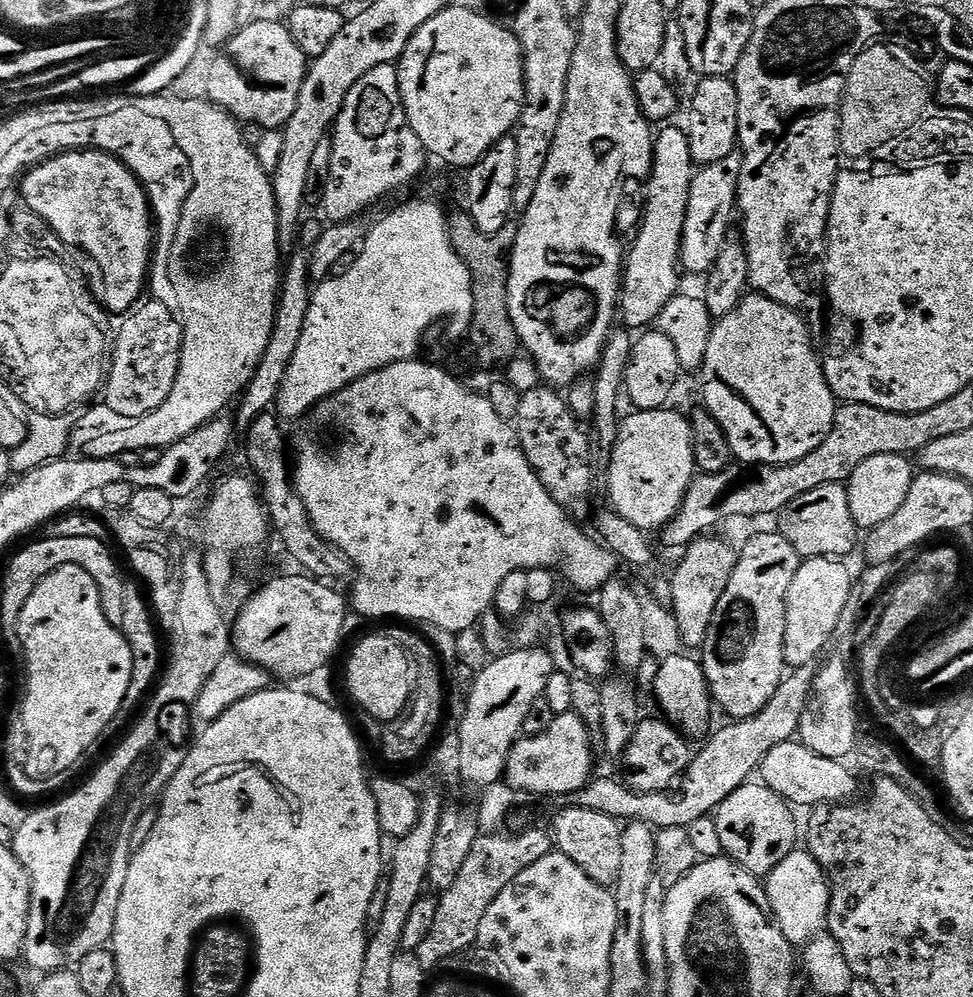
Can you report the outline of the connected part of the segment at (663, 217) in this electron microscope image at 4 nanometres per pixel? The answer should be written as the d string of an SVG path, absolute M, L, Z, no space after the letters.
M664 126L664 128L655 133L654 143L652 146L652 174L646 180L646 195L643 197L642 215L639 217L638 226L640 229L636 232L636 241L632 244L632 249L629 247L626 252L626 259L622 269L622 283L620 286L620 302L618 305L618 316L622 321L624 319L623 327L628 330L632 328L640 328L639 330L647 329L650 325L655 323L657 317L660 316L660 311L666 306L666 302L673 300L681 291L680 276L682 277L682 269L680 267L680 239L682 238L682 230L686 226L686 206L688 205L688 198L690 186L692 185L692 178L694 175L694 165L692 162L692 155L690 154L690 142L686 138L683 127L676 126L676 128L668 128L672 126Z

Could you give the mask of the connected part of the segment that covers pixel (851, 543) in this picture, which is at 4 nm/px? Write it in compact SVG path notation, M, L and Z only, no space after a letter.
M827 484L818 486L818 490L810 490L810 494L802 494L802 498L794 498L790 506L786 506L779 514L778 531L781 536L794 546L796 553L802 558L810 556L831 556L848 558L858 548L858 529L850 514L850 498L844 484Z

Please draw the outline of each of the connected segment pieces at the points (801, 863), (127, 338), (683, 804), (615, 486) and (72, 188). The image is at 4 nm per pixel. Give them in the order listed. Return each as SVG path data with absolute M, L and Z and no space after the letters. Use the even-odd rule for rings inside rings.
M806 850L791 852L765 877L765 901L782 934L794 946L806 944L823 931L831 896L827 875Z
M149 300L137 307L125 320L112 344L104 383L104 406L126 422L152 413L170 396L180 369L183 344L180 324L168 307Z
M812 668L793 669L759 714L750 719L728 722L720 730L715 729L704 748L691 757L687 770L675 788L636 793L623 781L596 776L589 779L583 788L563 797L563 807L596 810L618 821L640 821L656 830L675 826L687 828L696 820L711 815L734 790L747 783L751 777L749 775L759 769L762 758L774 746L793 739L799 733L802 714L811 696L816 673Z
M665 406L646 410L636 410L619 421L616 444L613 445L608 464L608 496L611 507L616 509L626 522L634 522L646 534L663 529L678 514L682 502L692 484L692 477L697 475L696 446L692 443L692 425L687 415L671 412L671 407Z
M99 155L60 159L35 165L23 177L22 193L26 206L52 227L65 245L73 244L96 259L104 275L105 306L112 312L131 313L137 307L136 299L146 292L154 247L154 217L148 193L133 172L114 158ZM120 244L128 255L125 260L120 257Z

